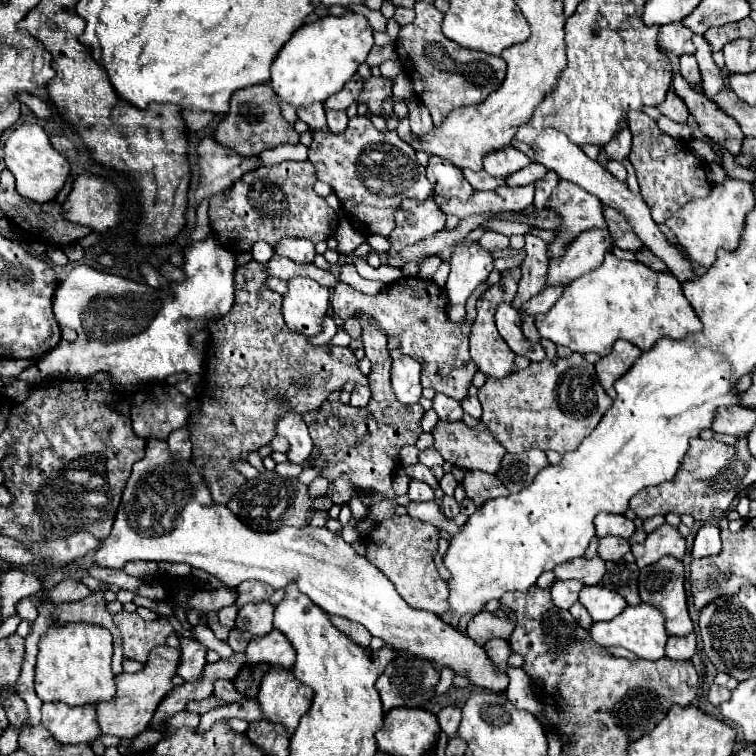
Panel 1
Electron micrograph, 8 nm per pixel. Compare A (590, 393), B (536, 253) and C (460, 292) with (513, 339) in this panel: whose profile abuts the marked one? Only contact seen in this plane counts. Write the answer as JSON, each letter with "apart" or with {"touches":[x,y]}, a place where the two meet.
{"A":{"touches":[538,361]},"B":{"touches":[514,307]},"C":"apart"}

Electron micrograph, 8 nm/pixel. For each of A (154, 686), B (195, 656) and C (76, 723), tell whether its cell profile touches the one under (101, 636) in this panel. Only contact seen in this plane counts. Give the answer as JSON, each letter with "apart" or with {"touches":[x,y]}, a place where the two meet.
{"A":{"touches":[114,693]},"B":"apart","C":{"touches":[53,701]}}

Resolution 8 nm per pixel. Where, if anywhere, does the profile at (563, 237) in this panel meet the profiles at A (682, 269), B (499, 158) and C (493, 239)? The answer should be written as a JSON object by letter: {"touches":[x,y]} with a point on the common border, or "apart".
{"A":{"touches":[584,190]},"B":"apart","C":"apart"}

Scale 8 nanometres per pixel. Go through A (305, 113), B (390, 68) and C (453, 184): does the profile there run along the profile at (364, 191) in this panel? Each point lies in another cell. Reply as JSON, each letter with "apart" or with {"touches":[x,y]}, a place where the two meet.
{"A":{"touches":[319,129]},"B":"apart","C":{"touches":[428,180]}}

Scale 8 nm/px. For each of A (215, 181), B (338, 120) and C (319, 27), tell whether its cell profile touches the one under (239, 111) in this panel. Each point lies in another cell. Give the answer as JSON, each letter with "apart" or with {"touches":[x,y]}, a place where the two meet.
{"A":{"touches":[232,149]},"B":"apart","C":{"touches":[274,92]}}

